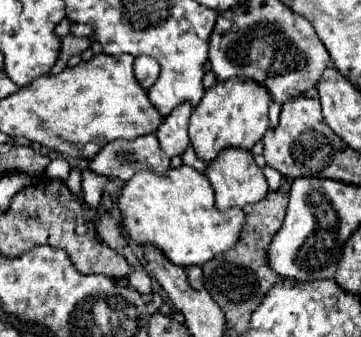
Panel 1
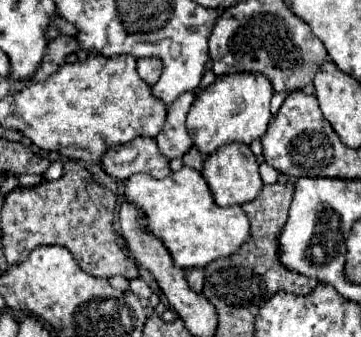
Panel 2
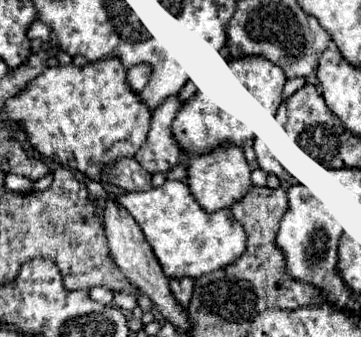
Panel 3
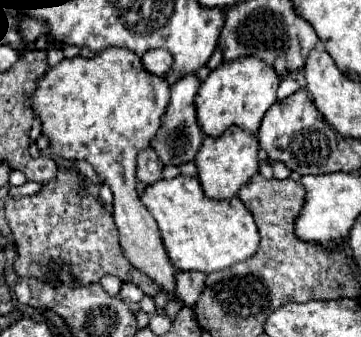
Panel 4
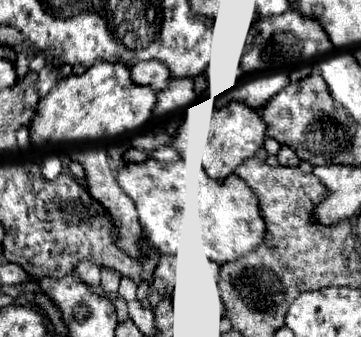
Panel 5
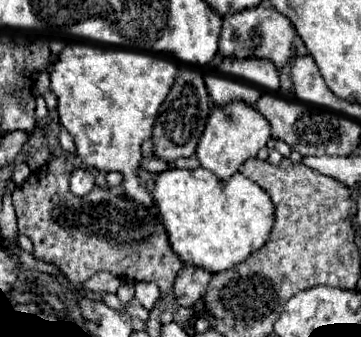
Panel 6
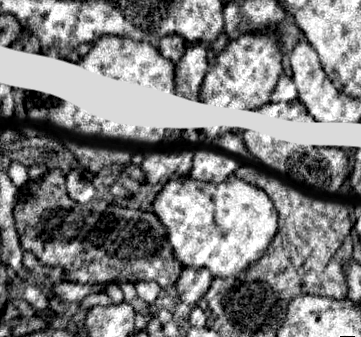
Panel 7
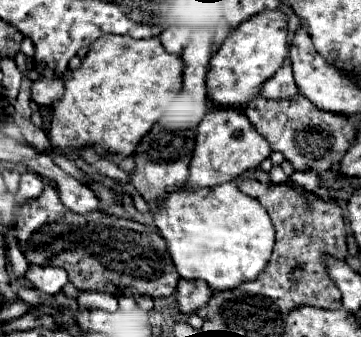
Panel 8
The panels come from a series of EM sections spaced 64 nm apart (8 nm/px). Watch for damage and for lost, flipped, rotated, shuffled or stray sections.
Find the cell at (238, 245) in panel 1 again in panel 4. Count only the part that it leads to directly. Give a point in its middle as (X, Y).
(234, 308)

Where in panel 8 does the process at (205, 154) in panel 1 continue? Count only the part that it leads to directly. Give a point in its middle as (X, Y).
(254, 53)

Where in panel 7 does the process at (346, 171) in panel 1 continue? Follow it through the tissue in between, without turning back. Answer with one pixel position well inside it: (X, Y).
(297, 167)

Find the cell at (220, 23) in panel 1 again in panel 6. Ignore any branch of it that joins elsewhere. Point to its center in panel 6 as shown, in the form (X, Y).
(262, 32)

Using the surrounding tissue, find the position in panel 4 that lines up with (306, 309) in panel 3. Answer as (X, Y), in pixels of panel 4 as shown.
(318, 300)

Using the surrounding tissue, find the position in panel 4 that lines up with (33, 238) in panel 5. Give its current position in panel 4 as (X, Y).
(53, 258)

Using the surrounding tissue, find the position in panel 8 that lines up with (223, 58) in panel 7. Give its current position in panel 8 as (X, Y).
(225, 51)

